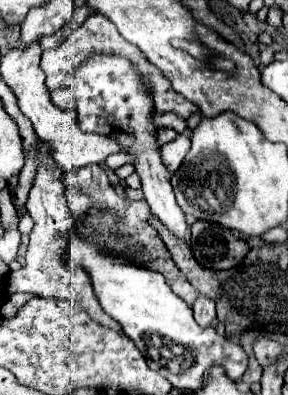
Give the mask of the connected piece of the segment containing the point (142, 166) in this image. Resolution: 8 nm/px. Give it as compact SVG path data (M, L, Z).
M93 56L89 58L75 74L75 98L79 112L79 126L83 132L95 132L101 136L115 138L121 146L129 150L129 154L137 154L135 172L141 176L145 202L151 208L151 214L175 236L185 240L189 232L189 224L185 220L185 212L175 200L173 186L169 182L169 172L161 164L159 148L155 144L157 128L153 126L153 106L151 96L147 96L147 84L133 70L133 66L119 56Z

